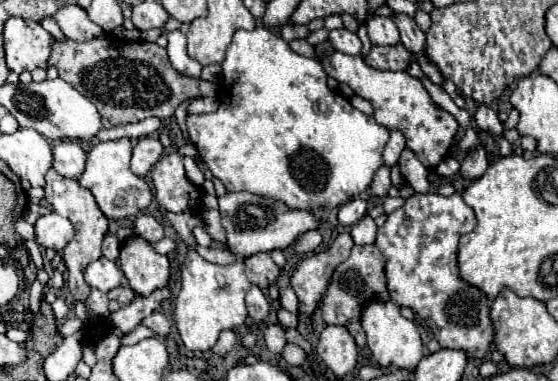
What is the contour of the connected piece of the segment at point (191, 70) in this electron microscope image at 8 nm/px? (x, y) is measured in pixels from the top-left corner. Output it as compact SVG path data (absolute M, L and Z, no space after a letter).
M165 30L165 36L167 36L167 40L169 40L167 52L169 52L169 60L171 60L173 68L175 68L177 72L185 74L185 76L199 78L203 66L187 54L185 34L183 34L181 30Z

